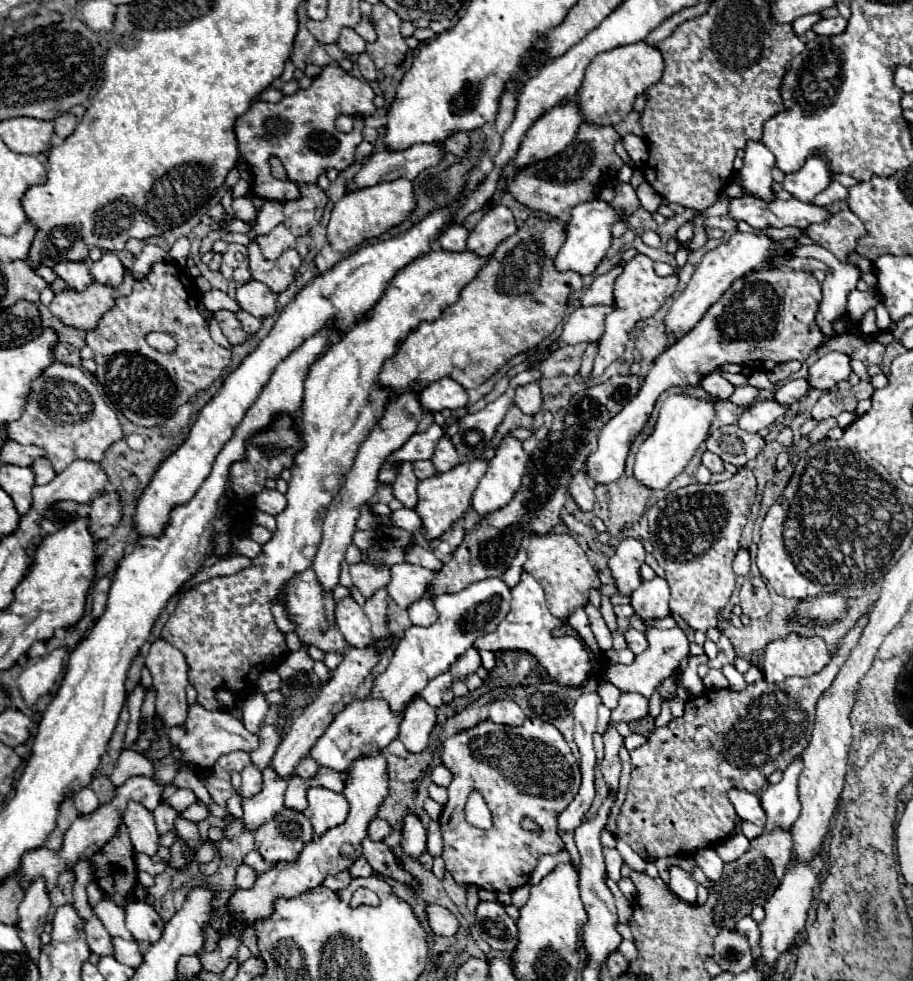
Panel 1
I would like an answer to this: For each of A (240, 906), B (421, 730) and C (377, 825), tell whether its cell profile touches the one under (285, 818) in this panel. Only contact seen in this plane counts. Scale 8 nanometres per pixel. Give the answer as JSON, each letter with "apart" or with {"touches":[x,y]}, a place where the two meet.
{"A":{"touches":[296,858]},"B":"apart","C":"apart"}

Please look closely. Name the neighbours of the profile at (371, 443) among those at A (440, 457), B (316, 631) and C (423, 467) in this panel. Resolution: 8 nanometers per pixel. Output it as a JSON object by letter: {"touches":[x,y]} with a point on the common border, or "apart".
{"A":"apart","B":{"touches":[317,579]},"C":"apart"}

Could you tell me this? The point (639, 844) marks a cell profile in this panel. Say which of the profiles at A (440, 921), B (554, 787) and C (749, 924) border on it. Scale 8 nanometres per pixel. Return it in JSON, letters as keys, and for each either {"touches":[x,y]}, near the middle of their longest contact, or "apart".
{"A":"apart","B":"apart","C":"apart"}

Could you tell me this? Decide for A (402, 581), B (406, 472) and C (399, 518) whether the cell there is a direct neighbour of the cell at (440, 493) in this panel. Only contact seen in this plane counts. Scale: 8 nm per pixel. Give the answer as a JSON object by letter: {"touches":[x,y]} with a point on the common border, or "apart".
{"A":"apart","B":{"touches":[417,495]},"C":{"touches":[419,516]}}

